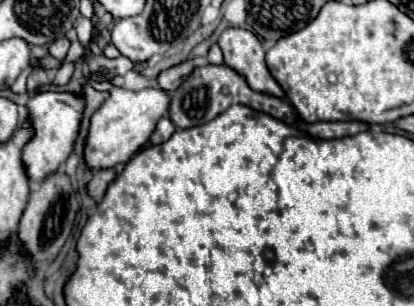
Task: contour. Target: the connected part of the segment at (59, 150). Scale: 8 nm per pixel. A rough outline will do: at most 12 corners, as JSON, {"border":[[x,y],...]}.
{"border":[[37,92],[27,110],[35,136],[23,148],[31,182],[67,160],[85,99]]}

